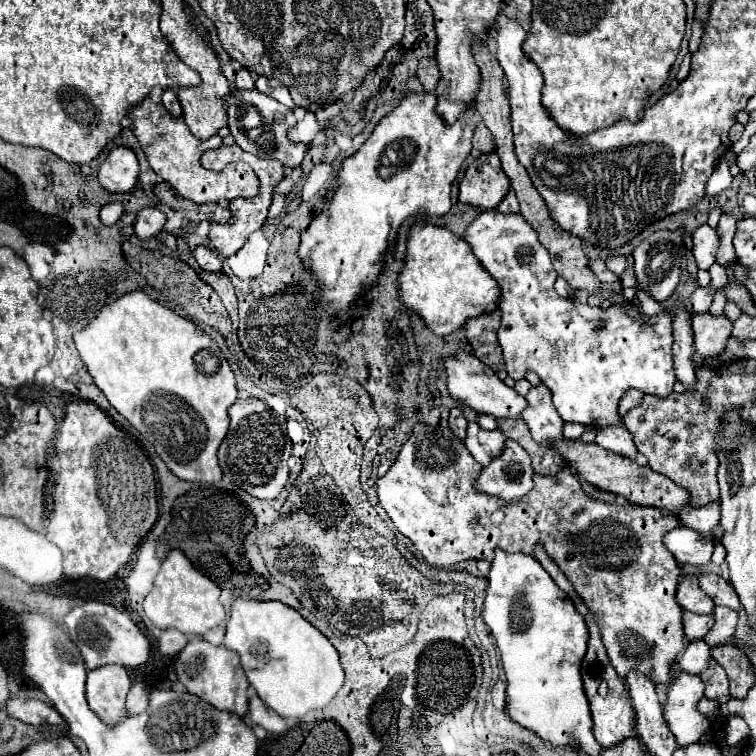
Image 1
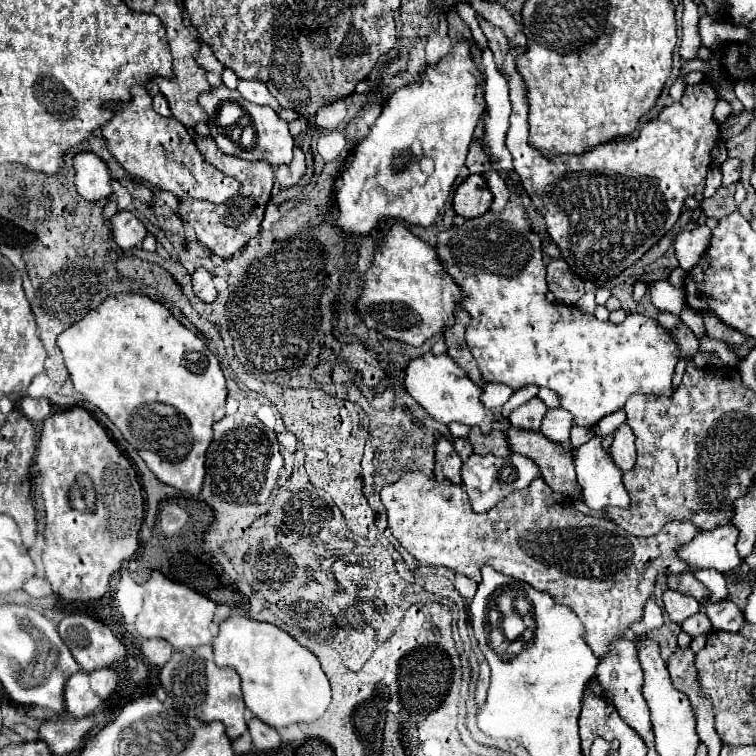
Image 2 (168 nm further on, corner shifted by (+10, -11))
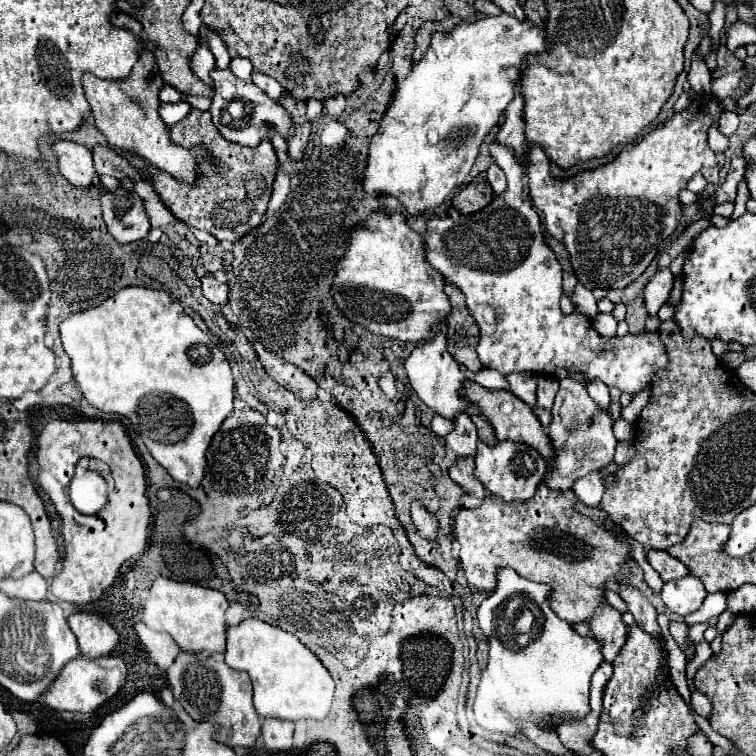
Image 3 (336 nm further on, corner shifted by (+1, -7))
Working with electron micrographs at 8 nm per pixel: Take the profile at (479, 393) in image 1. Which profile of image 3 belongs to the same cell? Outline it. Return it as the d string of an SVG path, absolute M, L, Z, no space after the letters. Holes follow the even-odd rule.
M437 333L431 341L425 341L423 345L415 347L411 355L405 359L405 371L419 399L437 415L445 419L455 419L457 413L465 413L471 409L471 401L463 399L461 395L461 389L467 381L467 373L463 373L461 365L455 363L455 359L449 355L447 339L443 333Z

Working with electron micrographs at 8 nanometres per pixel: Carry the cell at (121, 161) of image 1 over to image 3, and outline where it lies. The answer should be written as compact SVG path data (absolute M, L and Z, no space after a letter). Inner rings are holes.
M55 141L53 151L59 159L59 171L69 183L73 183L75 187L97 185L91 149L71 141Z

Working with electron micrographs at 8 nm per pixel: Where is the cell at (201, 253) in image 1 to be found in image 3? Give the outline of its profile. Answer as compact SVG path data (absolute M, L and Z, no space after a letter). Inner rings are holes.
M205 275L201 279L203 283L203 295L211 301L211 303L219 303L219 305L225 305L227 303L227 293L229 293L229 287L225 283L219 283L213 275Z

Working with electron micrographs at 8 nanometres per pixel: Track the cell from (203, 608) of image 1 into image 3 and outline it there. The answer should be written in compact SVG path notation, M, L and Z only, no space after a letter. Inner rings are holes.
M157 577L143 609L143 621L155 631L169 633L183 651L225 651L225 609L229 601L223 593L195 583L181 583Z

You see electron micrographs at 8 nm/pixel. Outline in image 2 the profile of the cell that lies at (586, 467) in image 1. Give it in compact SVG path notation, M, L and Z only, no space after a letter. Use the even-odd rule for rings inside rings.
M512 425L506 431L506 439L510 451L530 457L540 467L540 475L550 489L568 497L582 493L582 487L576 481L572 451L566 455L558 443L546 439L542 433L522 431Z

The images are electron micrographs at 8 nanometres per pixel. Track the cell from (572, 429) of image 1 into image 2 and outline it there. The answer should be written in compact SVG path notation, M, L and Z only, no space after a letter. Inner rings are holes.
M554 409L546 413L540 425L540 433L556 443L560 443L562 439L570 439L570 429L572 429L572 413L554 411Z

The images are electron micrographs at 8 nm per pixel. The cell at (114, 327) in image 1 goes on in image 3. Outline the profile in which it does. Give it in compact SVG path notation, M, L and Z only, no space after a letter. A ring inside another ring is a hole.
M127 287L125 291L129 293L115 293L113 297L105 299L101 305L93 307L93 309L87 309L87 311L81 311L81 313L75 313L71 317L67 317L63 323L61 323L61 341L63 341L63 349L67 351L67 355L71 357L71 365L73 365L73 375L83 391L83 397L97 409L101 411L109 411L109 413L121 413L125 415L133 427L137 429L139 437L143 439L143 443L147 445L147 449L151 451L153 459L179 483L185 483L189 487L199 487L201 481L203 481L203 475L205 475L205 465L207 465L207 447L211 443L211 437L219 431L221 423L225 421L225 417L233 411L233 377L231 377L231 365L227 361L227 357L221 353L221 349L211 341L211 337L207 333L203 333L195 323L193 319L183 311L183 307L173 301L169 297L169 293L165 291L155 291L155 289L145 289L145 287ZM167 393L181 399L167 399ZM135 401L135 403L131 403ZM141 401L141 403L139 403Z

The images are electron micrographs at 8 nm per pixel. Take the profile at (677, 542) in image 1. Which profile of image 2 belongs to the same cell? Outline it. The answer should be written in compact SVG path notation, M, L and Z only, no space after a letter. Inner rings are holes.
M732 523L720 525L714 531L704 531L702 535L696 535L692 543L678 551L678 557L682 557L692 567L716 569L720 573L726 573L740 565L736 541L738 529Z

